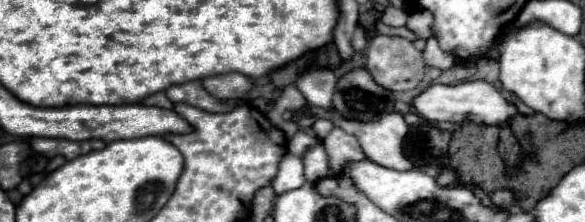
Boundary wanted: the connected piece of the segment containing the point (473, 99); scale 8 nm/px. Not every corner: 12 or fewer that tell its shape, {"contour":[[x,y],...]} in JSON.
{"contour":[[489,82],[433,84],[425,120],[509,126],[519,108]]}

